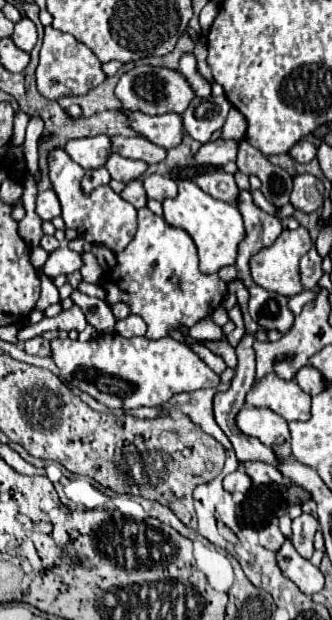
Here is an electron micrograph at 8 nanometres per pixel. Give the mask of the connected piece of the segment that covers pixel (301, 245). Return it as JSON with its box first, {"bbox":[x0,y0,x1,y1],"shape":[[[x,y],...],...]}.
{"bbox":[250,227,312,297],"shape":[[[298,227],[294,231],[282,231],[282,235],[276,239],[276,243],[272,247],[262,249],[258,255],[252,257],[250,261],[250,271],[252,271],[252,279],[256,285],[264,287],[266,291],[274,291],[280,293],[284,297],[292,297],[304,291],[302,283],[300,283],[300,271],[298,271],[298,261],[304,253],[308,253],[312,247],[310,235],[304,227]]]}

